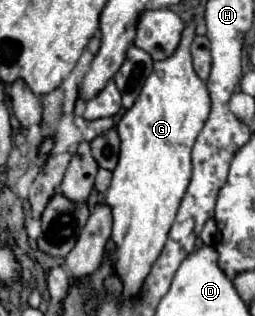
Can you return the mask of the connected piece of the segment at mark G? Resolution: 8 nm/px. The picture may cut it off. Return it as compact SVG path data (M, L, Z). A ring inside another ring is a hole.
M184 38L170 58L154 62L152 74L148 76L138 100L128 112L124 112L116 126L122 144L118 166L114 168L104 202L112 210L110 238L116 246L112 268L124 284L124 300L140 294L144 280L166 244L176 210L190 182L190 152L208 114L210 96L206 84L192 68L190 38Z

